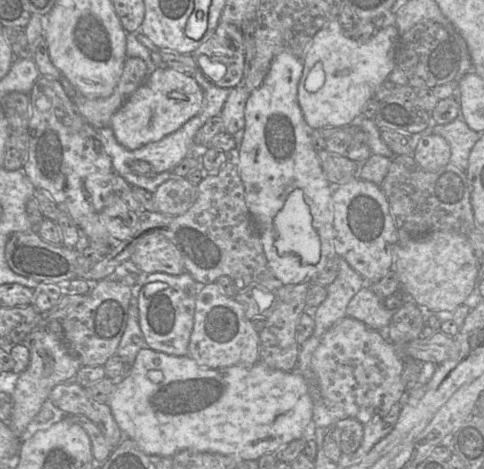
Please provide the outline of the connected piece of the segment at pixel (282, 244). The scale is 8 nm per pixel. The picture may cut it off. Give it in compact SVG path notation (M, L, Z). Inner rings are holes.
M293 190L274 218L277 251L297 255L302 264L316 264L320 260L321 243L312 221L303 191Z

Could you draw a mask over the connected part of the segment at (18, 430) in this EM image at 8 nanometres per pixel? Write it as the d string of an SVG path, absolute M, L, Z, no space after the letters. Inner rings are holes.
M34 329L23 341L23 344L30 351L30 362L27 369L19 374L12 394L12 413L9 421L4 422L19 438L43 408L50 391L57 384L75 381L76 374L82 366L78 356L69 349L64 339L45 329Z

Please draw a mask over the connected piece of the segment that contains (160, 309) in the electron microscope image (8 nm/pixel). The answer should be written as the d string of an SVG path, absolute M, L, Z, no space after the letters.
M187 271L180 275L148 274L138 294L139 322L149 348L174 356L189 355L198 284Z

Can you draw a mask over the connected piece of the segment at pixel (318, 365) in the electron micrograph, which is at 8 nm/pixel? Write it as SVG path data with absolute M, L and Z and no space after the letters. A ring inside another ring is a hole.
M348 315L335 322L322 336L313 353L311 366L319 380L321 394L331 409L338 409L348 417L365 424L376 416L385 416L392 406L402 403L407 389L402 381L404 361L382 332Z

